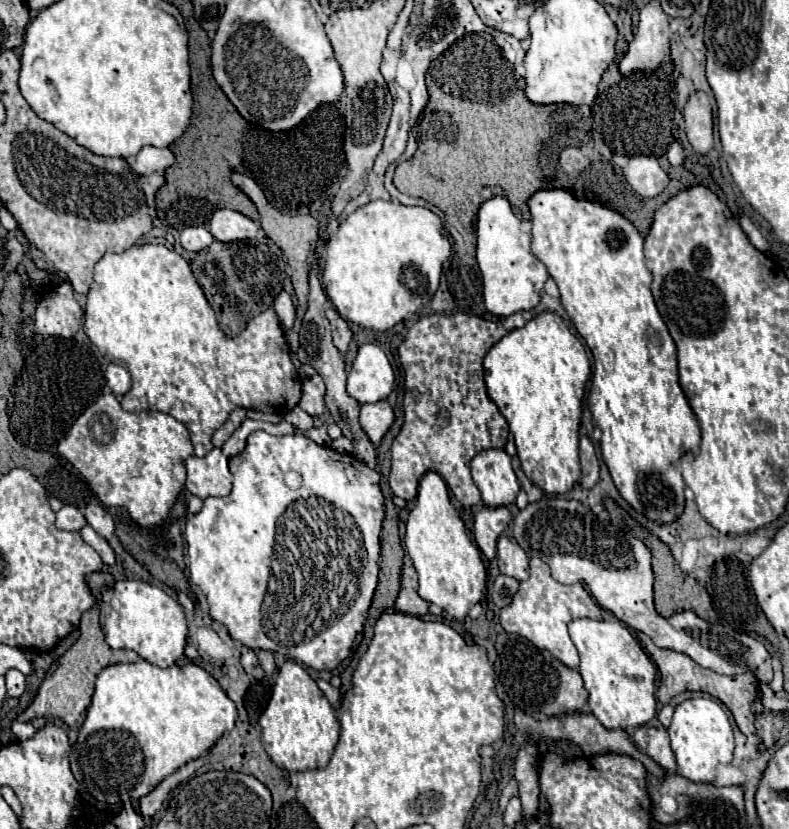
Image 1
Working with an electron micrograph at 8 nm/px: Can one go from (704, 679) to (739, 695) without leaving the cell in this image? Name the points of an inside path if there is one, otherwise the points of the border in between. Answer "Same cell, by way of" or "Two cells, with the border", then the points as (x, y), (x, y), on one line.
Same cell, by way of (722, 684)

